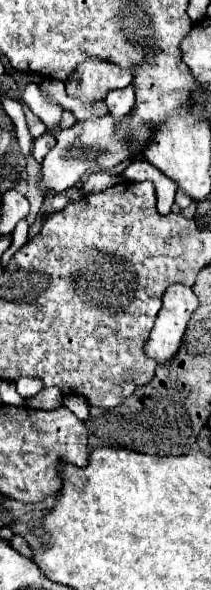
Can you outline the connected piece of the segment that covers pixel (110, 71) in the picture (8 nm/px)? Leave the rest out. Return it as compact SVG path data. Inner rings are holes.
M87 58L67 80L67 92L83 102L95 102L107 96L113 88L131 84L133 70L121 68L105 58Z

